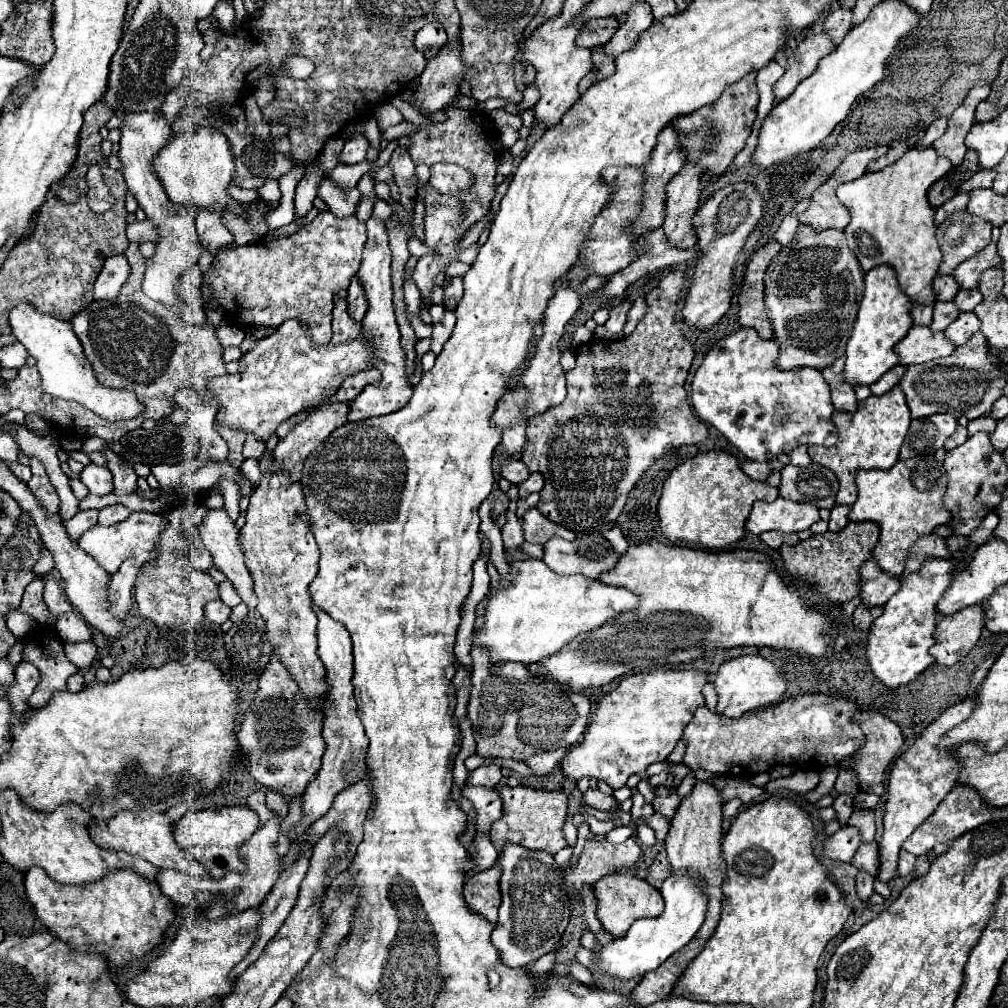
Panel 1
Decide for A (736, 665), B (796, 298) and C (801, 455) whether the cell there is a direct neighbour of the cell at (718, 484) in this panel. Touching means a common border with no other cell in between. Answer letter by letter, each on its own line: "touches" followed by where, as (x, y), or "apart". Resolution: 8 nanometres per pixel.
A: apart
B: apart
C: apart

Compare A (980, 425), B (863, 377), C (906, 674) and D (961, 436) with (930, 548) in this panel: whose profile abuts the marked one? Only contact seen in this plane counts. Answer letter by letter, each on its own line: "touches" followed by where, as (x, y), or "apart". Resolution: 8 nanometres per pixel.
A: apart
B: apart
C: touches (926, 561)
D: apart

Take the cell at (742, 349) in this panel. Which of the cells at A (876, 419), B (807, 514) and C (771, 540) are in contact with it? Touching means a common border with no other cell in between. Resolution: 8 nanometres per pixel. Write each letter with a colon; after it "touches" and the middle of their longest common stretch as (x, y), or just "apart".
A: touches (837, 434)
B: apart
C: apart

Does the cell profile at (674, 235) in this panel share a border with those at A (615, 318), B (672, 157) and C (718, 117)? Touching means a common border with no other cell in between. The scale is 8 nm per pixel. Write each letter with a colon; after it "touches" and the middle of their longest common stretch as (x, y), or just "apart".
A: apart
B: touches (666, 193)
C: touches (697, 165)

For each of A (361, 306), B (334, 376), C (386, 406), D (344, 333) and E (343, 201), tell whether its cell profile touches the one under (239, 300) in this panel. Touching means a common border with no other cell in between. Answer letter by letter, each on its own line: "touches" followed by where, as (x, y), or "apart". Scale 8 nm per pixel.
A: touches (349, 282)
B: touches (308, 330)
C: touches (364, 247)
D: touches (331, 329)
E: touches (338, 216)

